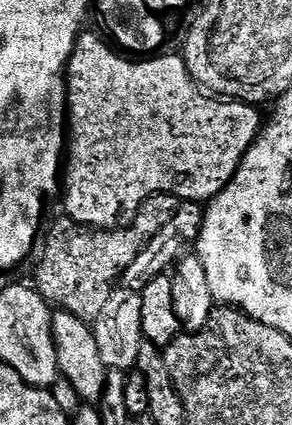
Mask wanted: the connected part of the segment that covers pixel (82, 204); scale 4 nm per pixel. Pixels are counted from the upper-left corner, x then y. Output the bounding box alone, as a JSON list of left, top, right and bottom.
[62,31,262,229]

